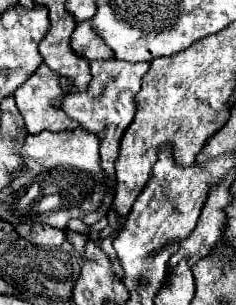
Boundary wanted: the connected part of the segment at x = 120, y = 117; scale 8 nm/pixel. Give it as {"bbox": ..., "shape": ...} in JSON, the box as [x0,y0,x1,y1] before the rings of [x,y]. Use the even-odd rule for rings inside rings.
{"bbox":[64,60,150,176],"shape":[[[92,60],[92,82],[84,92],[72,92],[64,100],[64,112],[80,124],[86,132],[100,138],[100,158],[102,168],[108,176],[114,176],[114,160],[118,156],[120,138],[134,118],[136,94],[142,86],[142,76],[148,72],[150,64],[130,64],[126,60]]]}

